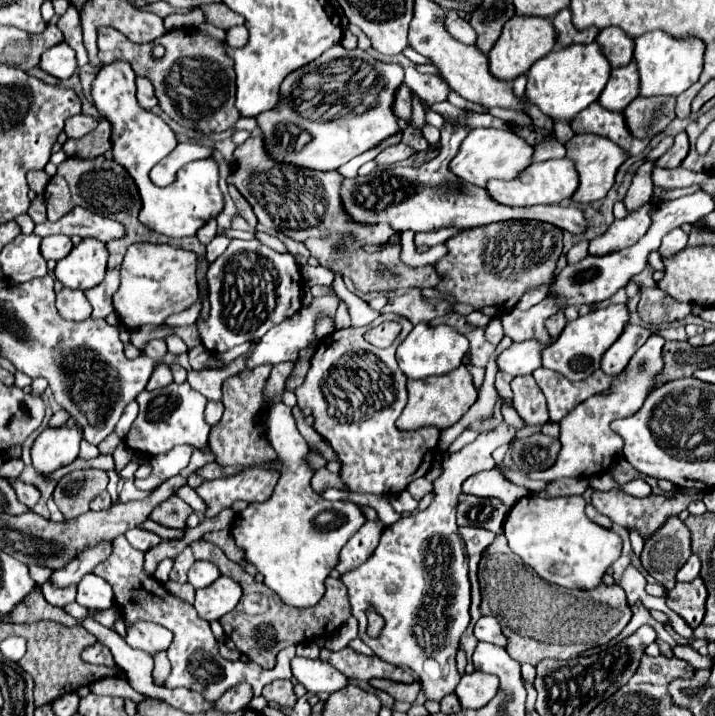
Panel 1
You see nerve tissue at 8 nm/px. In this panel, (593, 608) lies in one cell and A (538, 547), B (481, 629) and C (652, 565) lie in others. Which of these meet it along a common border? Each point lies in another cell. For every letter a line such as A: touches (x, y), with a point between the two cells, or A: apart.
A: touches (538, 574)
B: touches (500, 626)
C: apart

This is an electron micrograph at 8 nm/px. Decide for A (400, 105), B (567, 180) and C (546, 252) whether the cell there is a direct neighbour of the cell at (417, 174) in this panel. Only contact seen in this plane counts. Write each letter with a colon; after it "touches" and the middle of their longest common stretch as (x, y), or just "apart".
A: apart
B: touches (520, 206)
C: touches (538, 220)

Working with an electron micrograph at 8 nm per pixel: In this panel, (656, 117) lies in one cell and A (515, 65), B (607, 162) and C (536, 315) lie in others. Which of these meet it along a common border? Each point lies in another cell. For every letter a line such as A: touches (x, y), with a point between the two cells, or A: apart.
A: apart
B: apart
C: apart

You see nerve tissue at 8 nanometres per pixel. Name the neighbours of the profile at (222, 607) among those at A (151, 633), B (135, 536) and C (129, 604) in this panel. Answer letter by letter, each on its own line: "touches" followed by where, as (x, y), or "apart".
A: apart
B: apart
C: touches (199, 615)

